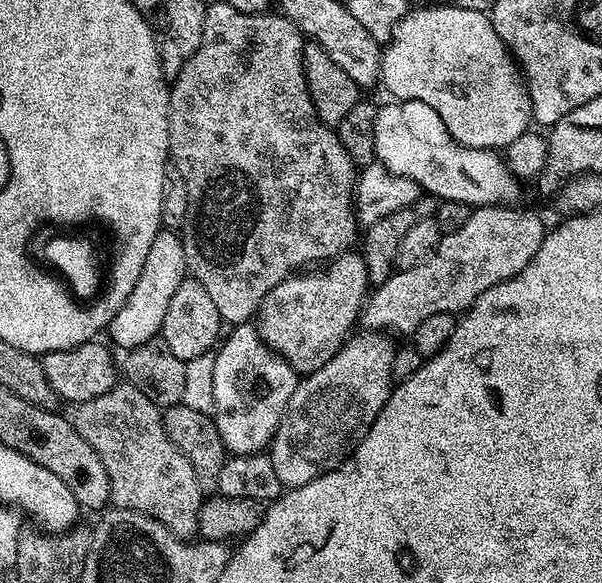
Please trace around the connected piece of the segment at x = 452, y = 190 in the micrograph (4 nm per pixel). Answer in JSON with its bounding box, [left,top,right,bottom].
[373,100,522,208]

